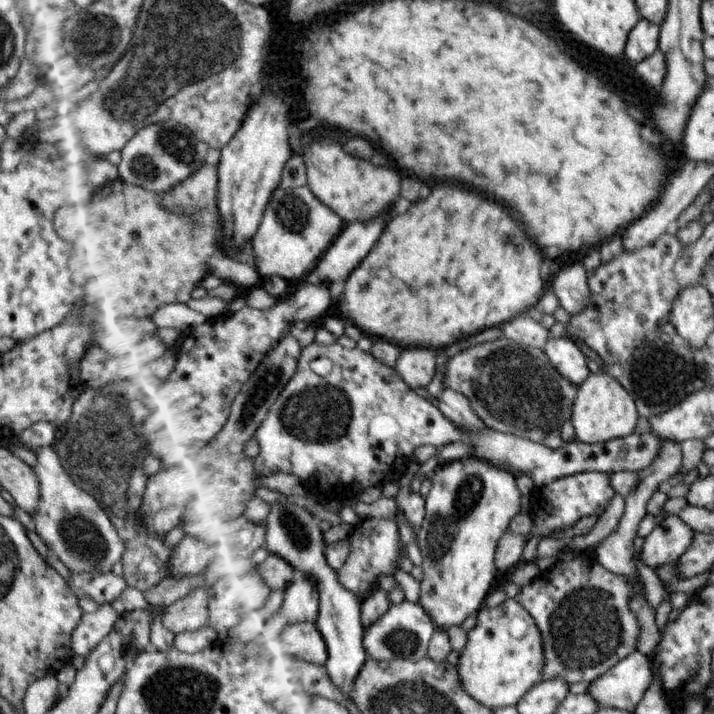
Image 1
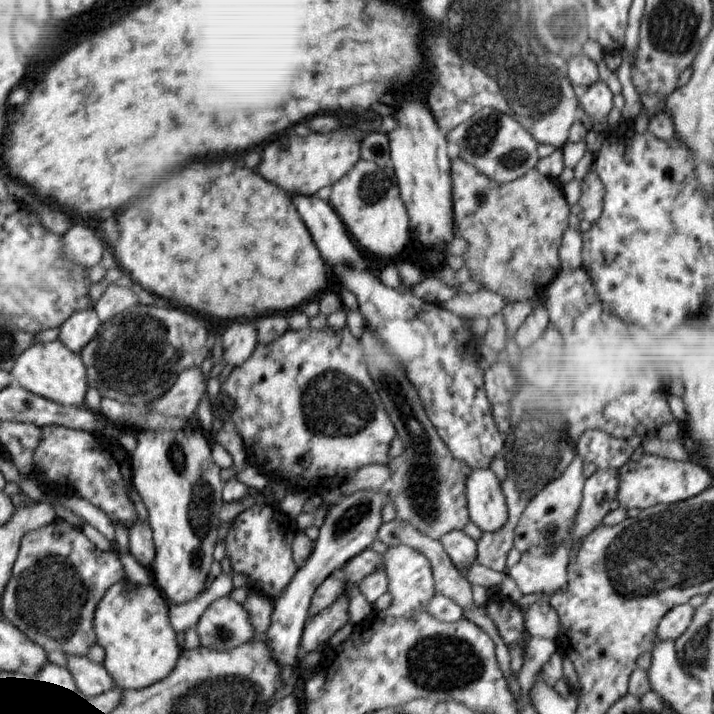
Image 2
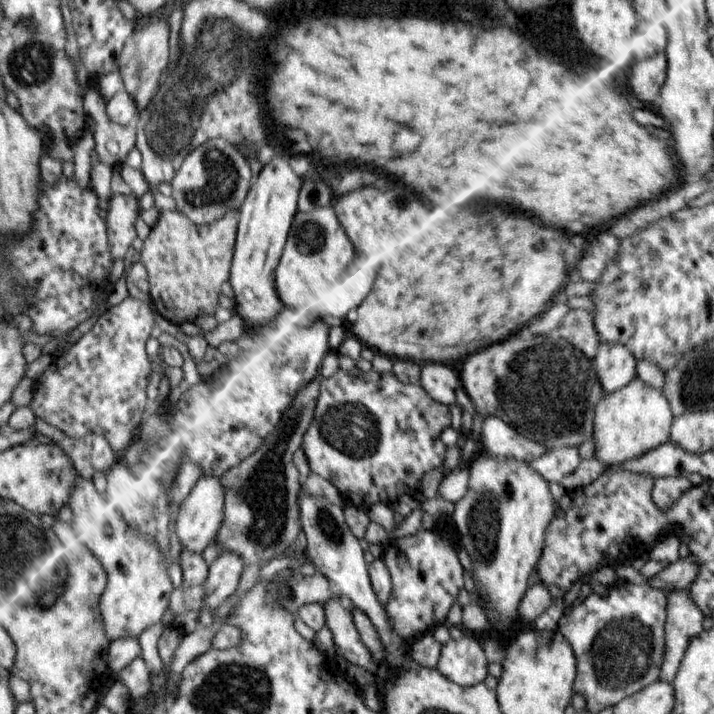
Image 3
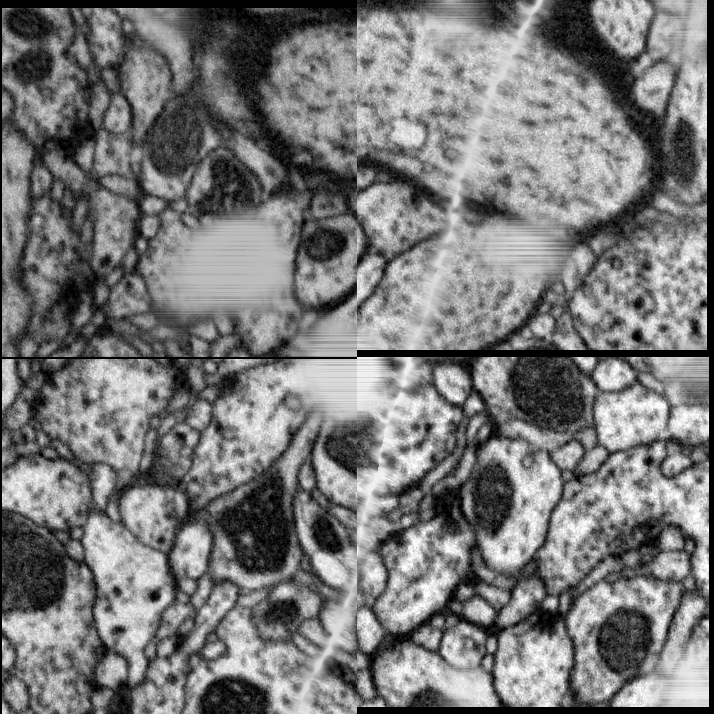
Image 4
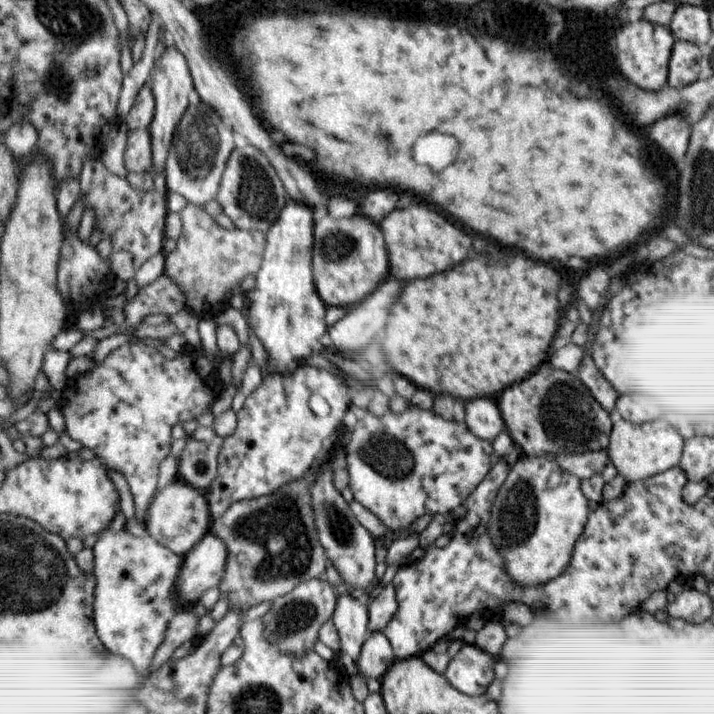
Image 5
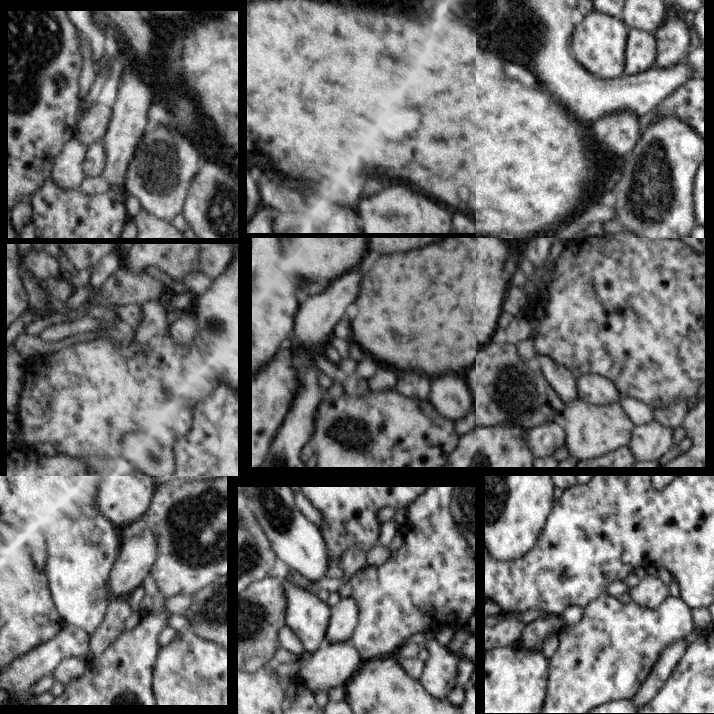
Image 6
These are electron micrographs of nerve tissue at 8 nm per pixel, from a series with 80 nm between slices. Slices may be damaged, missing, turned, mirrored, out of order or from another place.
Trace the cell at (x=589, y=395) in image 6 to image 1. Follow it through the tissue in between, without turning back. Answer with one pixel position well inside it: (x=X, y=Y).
(x=565, y=354)

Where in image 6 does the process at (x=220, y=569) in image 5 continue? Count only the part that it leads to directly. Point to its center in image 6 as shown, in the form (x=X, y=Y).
(x=134, y=564)

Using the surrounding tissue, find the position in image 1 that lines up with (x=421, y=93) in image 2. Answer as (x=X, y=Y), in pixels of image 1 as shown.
(x=258, y=109)

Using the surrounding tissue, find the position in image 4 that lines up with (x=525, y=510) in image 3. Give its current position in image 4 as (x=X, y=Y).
(x=528, y=495)

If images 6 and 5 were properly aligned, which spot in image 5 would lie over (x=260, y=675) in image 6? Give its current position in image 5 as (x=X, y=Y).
(x=310, y=675)

